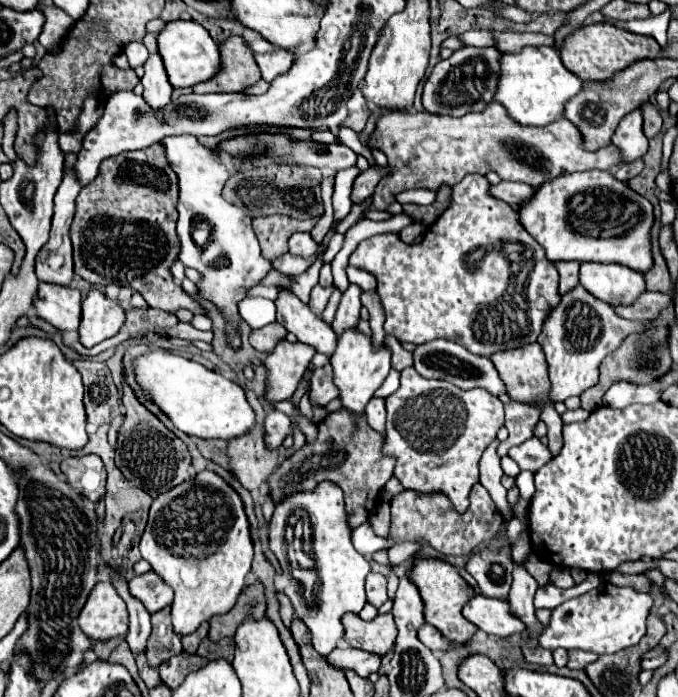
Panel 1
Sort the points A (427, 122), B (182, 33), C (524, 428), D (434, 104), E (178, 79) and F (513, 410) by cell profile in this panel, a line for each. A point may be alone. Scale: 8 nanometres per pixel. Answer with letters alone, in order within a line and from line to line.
A
B E
C F
D

